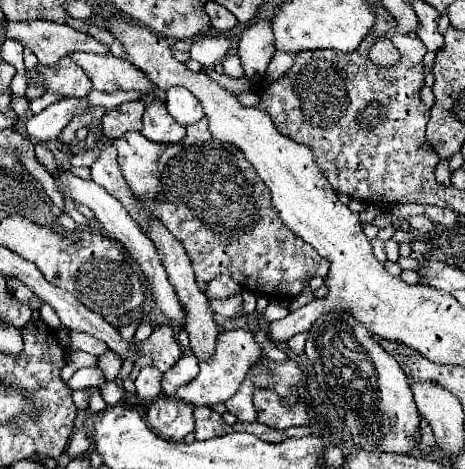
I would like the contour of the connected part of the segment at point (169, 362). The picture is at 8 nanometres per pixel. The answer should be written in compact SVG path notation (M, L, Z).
M168 324L156 326L152 336L146 342L140 342L136 346L142 352L150 352L150 358L154 360L154 366L160 372L166 372L168 368L172 368L176 364L176 360L182 356L180 344L176 340L176 332Z

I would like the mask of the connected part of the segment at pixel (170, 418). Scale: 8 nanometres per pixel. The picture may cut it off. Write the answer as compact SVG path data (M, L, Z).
M158 396L148 406L148 422L166 440L182 440L186 434L194 432L194 406L174 398Z

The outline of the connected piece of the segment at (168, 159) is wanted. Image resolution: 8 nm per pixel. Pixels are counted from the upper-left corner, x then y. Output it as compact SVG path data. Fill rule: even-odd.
M206 116L196 124L190 124L186 136L188 138L182 140L182 144L154 144L140 132L126 132L124 138L114 140L114 146L118 150L120 170L130 188L146 202L150 210L154 210L154 214L192 256L196 280L200 284L208 284L218 274L228 274L252 294L262 294L268 300L280 300L300 296L306 280L314 276L324 278L330 262L320 258L310 244L284 226L272 208L270 190L262 184L262 180L258 180L258 174L250 168L250 162L242 156L242 152L234 144L214 140L214 136L210 136Z

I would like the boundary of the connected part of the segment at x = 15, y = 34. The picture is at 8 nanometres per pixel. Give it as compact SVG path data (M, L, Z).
M46 20L8 22L6 36L14 38L20 44L24 44L26 48L30 48L36 54L36 58L38 58L38 62L42 66L54 66L54 64L58 64L58 60L62 56L66 56L70 52L78 52L78 50L80 52L94 52L94 54L102 54L102 56L110 54L110 46L108 44L104 44L104 42L100 42L100 40L96 40L96 38L84 34L84 32L78 32L78 30L74 30L74 28L66 26L66 24L56 24L56 22L46 22Z

